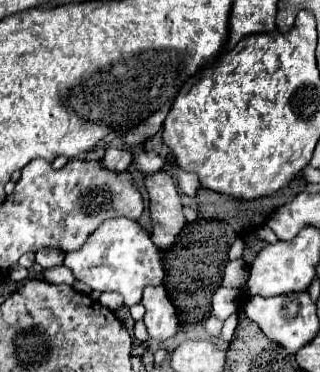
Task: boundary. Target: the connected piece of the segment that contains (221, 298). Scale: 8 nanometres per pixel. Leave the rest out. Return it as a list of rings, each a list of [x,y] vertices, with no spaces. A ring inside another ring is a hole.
[[[221,288],[221,290],[217,290],[215,296],[213,296],[211,316],[215,316],[217,320],[225,322],[233,312],[237,312],[237,306],[239,306],[239,290]]]

